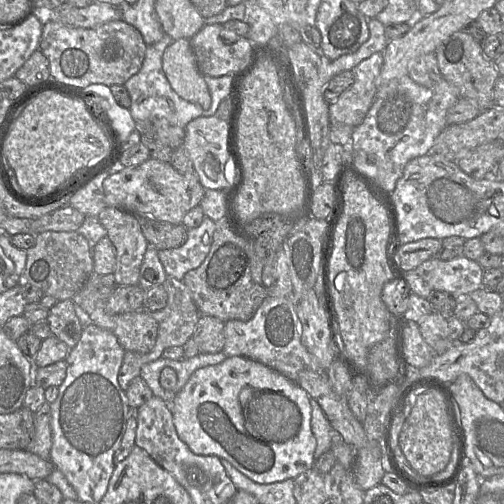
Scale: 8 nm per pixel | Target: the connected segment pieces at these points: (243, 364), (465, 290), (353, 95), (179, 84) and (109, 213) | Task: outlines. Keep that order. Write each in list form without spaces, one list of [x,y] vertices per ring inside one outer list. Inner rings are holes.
[[[232,356],[219,364],[199,368],[168,405],[179,438],[194,454],[224,458],[256,483],[295,479],[313,468],[316,439],[311,429],[310,396],[284,375],[262,363]]]
[[[458,256],[451,260],[431,258],[416,271],[433,290],[450,293],[454,297],[469,295],[483,288],[483,267],[476,260]]]
[[[378,52],[353,69],[354,83],[328,107],[330,128],[333,124],[355,128],[362,123],[376,98],[377,80],[382,65],[383,52]]]
[[[178,39],[170,44],[163,53],[162,66],[170,86],[182,99],[193,104],[199,104],[203,109],[210,107],[211,95],[204,75],[197,67],[189,39]]]
[[[107,206],[98,215],[115,247],[116,264],[113,272],[117,286],[139,284],[140,267],[148,248],[139,217],[130,212]]]

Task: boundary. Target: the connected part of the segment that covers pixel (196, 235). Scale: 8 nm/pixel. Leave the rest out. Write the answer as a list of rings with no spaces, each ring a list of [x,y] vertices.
[[[204,215],[200,226],[188,229],[187,240],[182,246],[158,250],[166,274],[183,281],[188,271],[198,268],[210,251],[216,228],[217,223]]]

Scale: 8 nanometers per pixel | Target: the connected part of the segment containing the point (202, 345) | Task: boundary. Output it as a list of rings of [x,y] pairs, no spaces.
[[[200,315],[192,338],[195,340],[200,353],[214,354],[223,351],[225,345],[225,322],[207,315]]]

